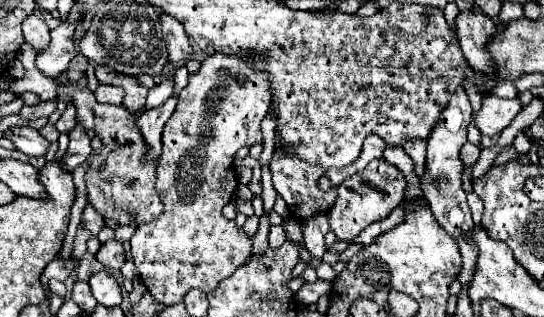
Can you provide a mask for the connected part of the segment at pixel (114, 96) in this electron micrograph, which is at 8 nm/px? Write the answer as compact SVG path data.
M99 84L95 90L95 98L99 102L109 102L109 104L121 104L123 102L123 90L117 86L107 86Z

